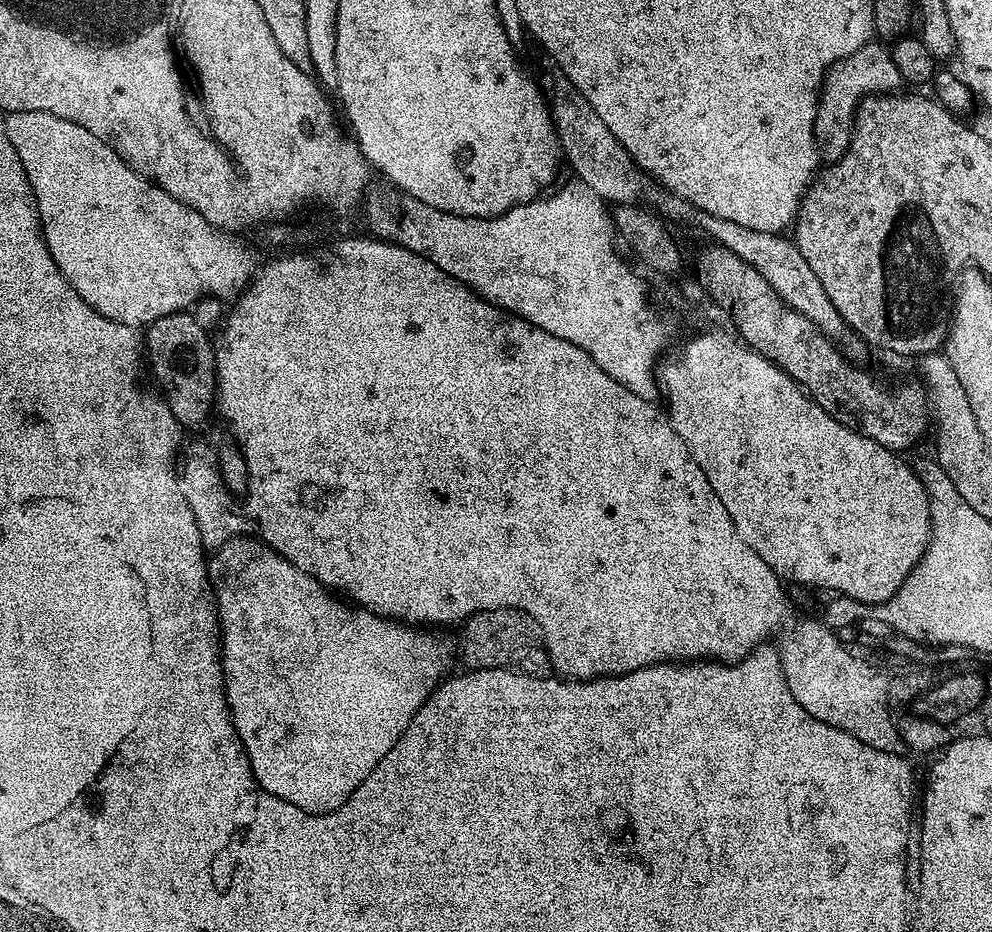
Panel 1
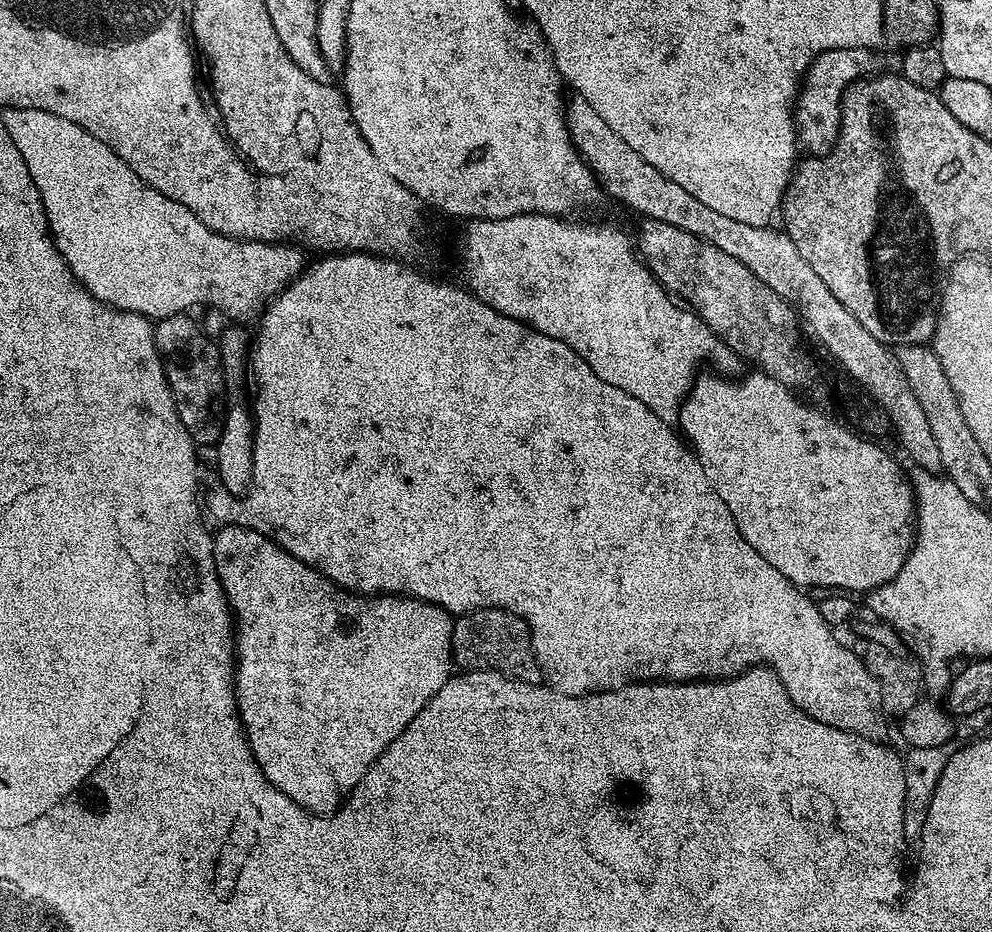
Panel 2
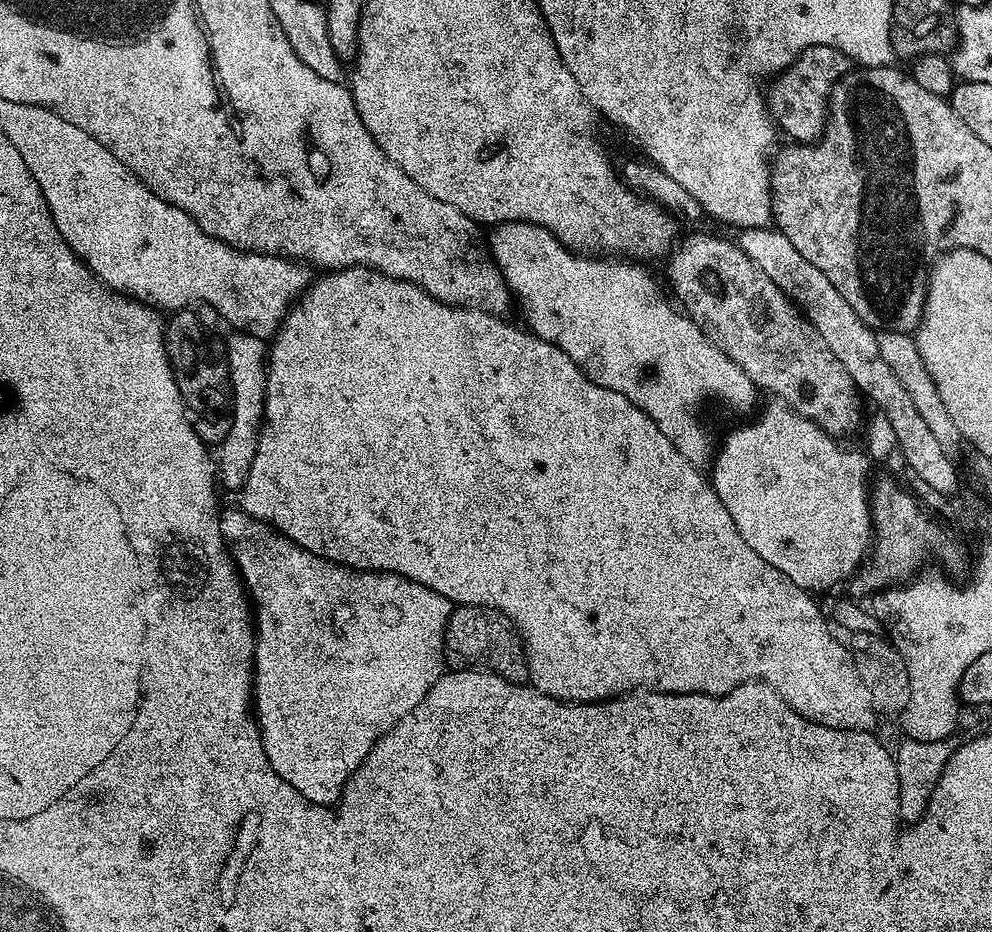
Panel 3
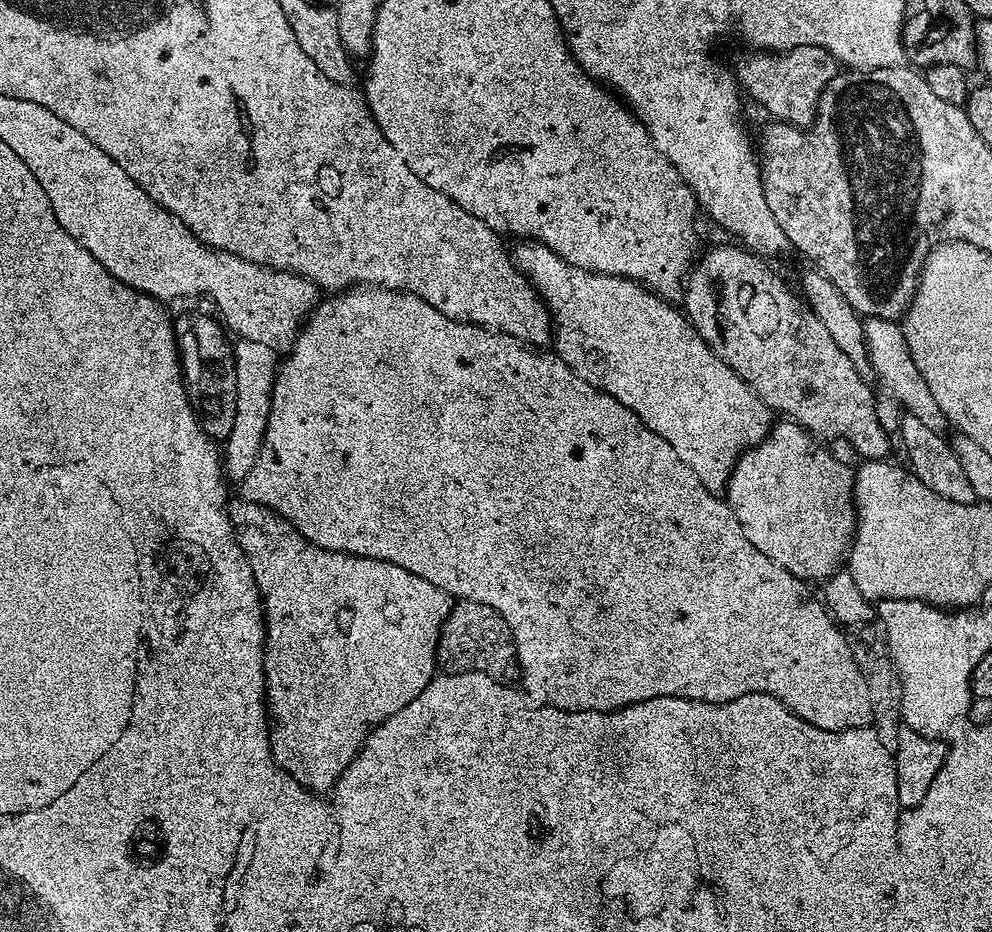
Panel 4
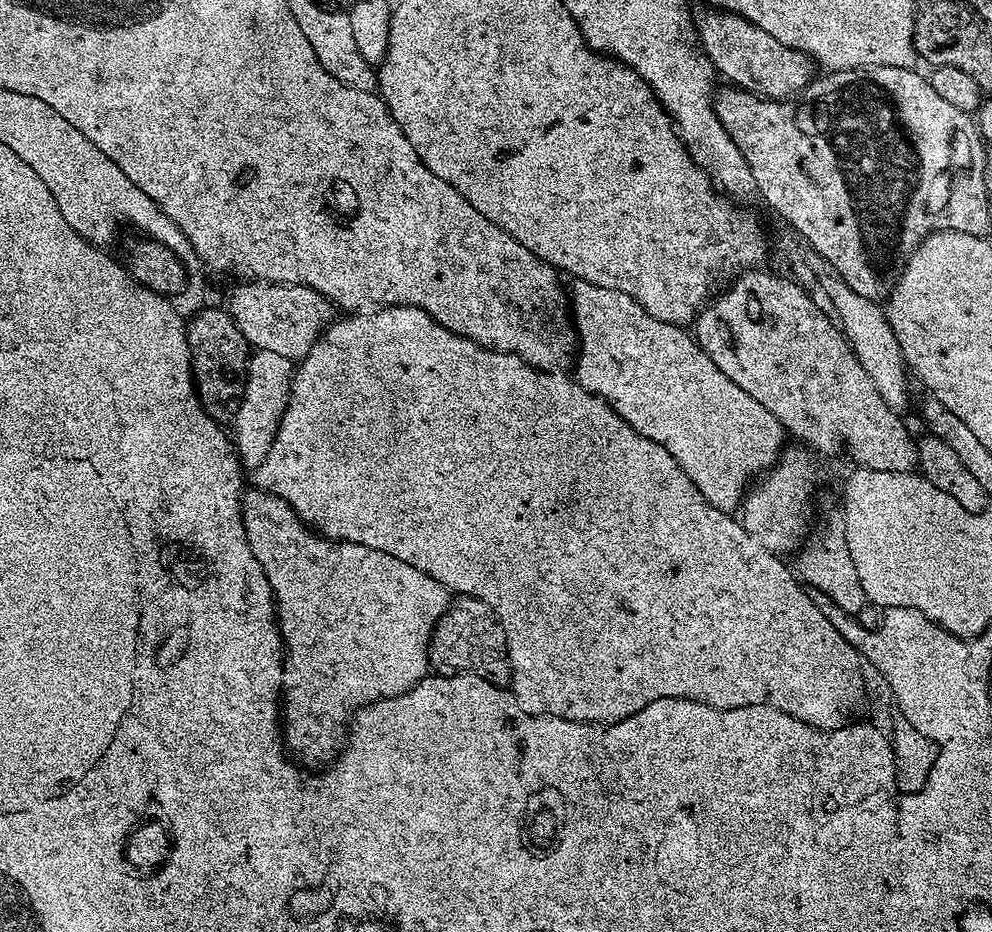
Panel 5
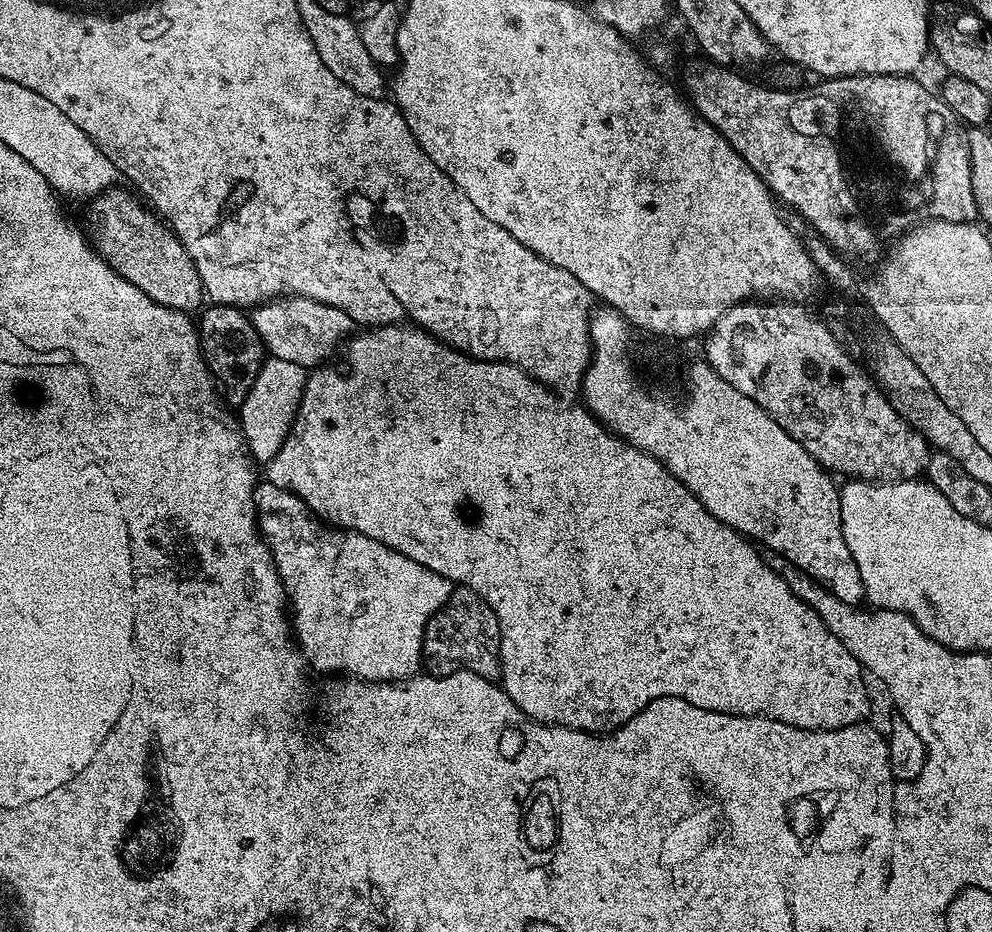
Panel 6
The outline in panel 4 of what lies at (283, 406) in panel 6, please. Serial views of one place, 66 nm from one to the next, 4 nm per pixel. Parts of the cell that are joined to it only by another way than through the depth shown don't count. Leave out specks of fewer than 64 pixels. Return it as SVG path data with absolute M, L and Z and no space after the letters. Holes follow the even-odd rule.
M237 339L232 352L232 364L236 367L234 387L238 390L238 402L234 414L234 430L222 444L224 474L229 481L239 482L250 474L254 462L258 462L260 447L266 434L266 426L272 409L272 391L278 371L278 354L262 342Z

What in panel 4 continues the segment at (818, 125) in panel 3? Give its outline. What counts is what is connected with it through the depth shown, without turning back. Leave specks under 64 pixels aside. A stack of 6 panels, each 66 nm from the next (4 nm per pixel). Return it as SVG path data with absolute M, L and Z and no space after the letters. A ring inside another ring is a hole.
M798 46L787 50L744 50L736 60L734 75L737 84L756 104L761 104L769 112L771 119L783 124L792 124L795 128L811 129L818 120L820 96L826 86L838 75L838 61L830 50L822 50L822 46Z

